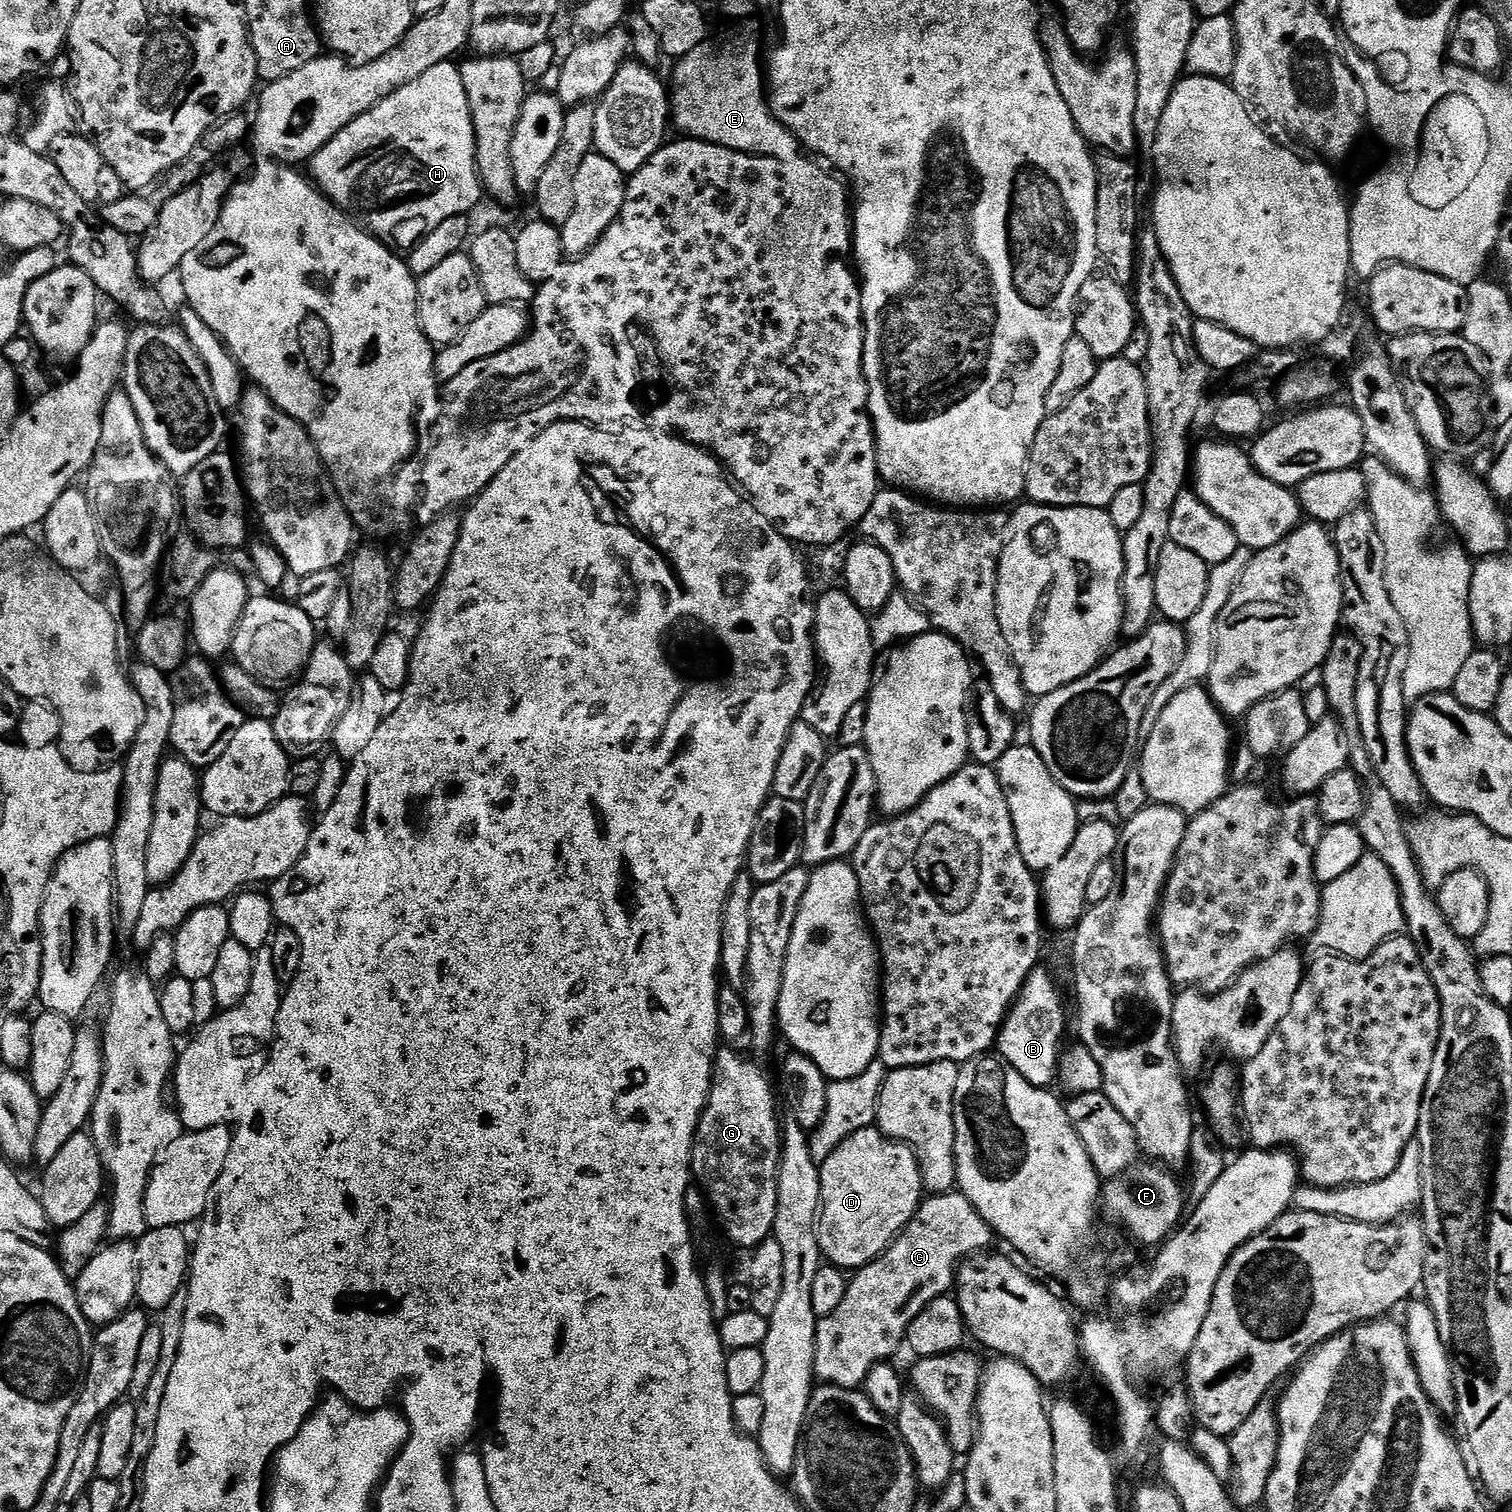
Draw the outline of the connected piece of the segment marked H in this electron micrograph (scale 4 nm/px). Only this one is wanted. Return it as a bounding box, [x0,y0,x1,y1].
[310,60,482,250]

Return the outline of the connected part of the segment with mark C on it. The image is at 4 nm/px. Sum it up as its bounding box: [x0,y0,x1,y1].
[816,1191,994,1389]

